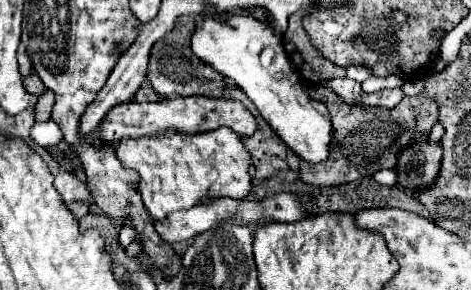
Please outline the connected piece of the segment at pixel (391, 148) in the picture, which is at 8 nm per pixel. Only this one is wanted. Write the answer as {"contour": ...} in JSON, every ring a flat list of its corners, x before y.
{"contour":[[311,87,309,95,313,95,313,99,317,99,317,101,325,103,325,107,329,109,329,115,331,115,331,123,333,123,333,143,329,143,329,159,323,163,305,163,303,159,299,159,301,181,307,185,315,185,315,187,343,185,343,183,351,183,351,181,357,181,363,177,371,177,381,169,395,169,397,155,405,147,411,147,411,143,417,143,417,139,427,139,433,125,439,121,437,103,433,99,427,99,423,93,419,93,415,97,405,95,403,101,393,109,369,107,369,105,349,105,337,93,333,93,329,87]]}

